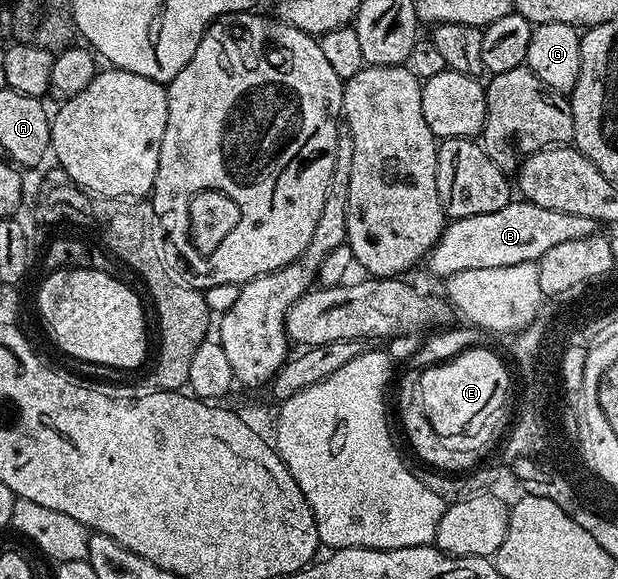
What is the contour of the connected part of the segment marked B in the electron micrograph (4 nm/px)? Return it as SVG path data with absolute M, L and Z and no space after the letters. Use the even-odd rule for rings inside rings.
M512 199L500 207L500 211L491 211L489 215L453 218L442 230L424 265L439 279L445 279L460 271L480 267L512 267L516 263L529 261L537 263L559 243L572 243L572 239L595 236L599 229L596 218L540 207L525 199Z

